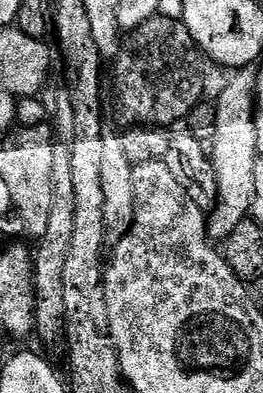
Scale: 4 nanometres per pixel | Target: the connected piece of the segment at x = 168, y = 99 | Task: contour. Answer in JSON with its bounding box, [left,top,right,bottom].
[113,16,203,128]

